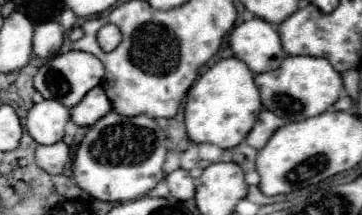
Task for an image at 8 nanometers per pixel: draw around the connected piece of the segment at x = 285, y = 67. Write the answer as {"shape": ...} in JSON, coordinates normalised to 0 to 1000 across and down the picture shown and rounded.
{"shape":[[[790,265],[757,330],[707,349],[707,405],[724,442],[729,507],[779,544],[785,563],[834,563],[906,516],[945,442],[945,349],[923,330],[906,274],[890,265]]]}

